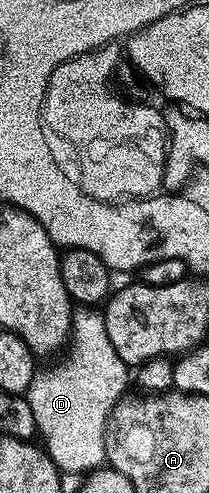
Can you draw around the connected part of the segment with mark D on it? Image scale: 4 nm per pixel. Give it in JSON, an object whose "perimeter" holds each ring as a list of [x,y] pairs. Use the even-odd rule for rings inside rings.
{"perimeter":[[[81,307],[73,314],[69,365],[47,373],[38,372],[29,385],[27,400],[35,415],[40,444],[62,474],[88,475],[104,466],[105,429],[118,401],[131,385],[130,366],[119,359],[119,351],[107,336],[104,312]]]}

